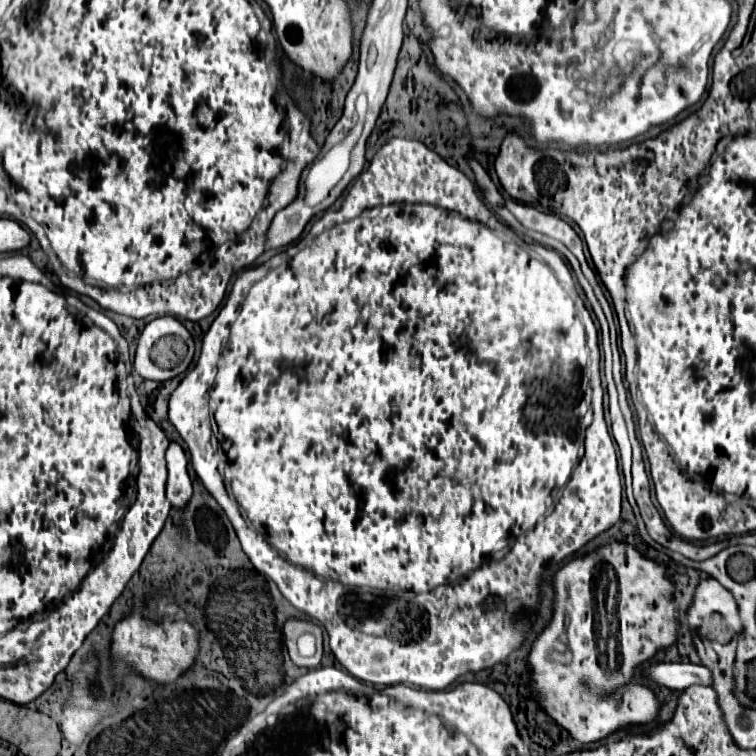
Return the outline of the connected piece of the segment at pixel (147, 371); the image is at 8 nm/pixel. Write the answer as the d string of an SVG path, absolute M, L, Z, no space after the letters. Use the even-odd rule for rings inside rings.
M161 316L161 318L155 318L153 322L149 322L145 326L145 330L141 332L133 366L141 378L165 382L165 380L171 380L179 374L183 374L189 368L193 354L195 354L195 344L193 344L191 334L187 332L187 328L173 316Z

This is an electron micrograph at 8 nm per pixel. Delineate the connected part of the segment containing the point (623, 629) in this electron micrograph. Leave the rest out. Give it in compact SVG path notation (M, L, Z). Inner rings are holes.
M611 542L583 558L575 558L571 560L569 564L565 564L557 574L555 574L555 612L553 612L553 620L549 622L549 626L541 632L541 636L533 642L533 648L531 648L531 654L529 654L529 664L531 664L531 678L533 678L533 684L531 684L531 690L535 694L535 698L541 702L541 706L545 708L545 712L557 720L559 726L563 726L565 730L571 732L571 736L575 740L579 740L581 744L589 744L589 742L595 742L595 740L601 740L605 738L607 734L619 730L621 726L627 726L627 724L645 724L645 722L651 722L655 716L657 716L657 700L655 700L655 694L651 692L651 688L647 688L641 680L639 680L639 672L635 672L639 668L641 662L649 660L661 646L669 646L677 640L677 632L679 632L679 624L677 624L677 614L675 614L675 608L673 608L673 588L671 588L671 582L665 578L665 570L661 566L657 566L653 560L649 558L643 558L633 546L627 546L627 544L621 544L621 542ZM565 652L571 652L571 662L569 664L563 664L563 662L557 662L557 660L551 660L551 654L565 654Z

